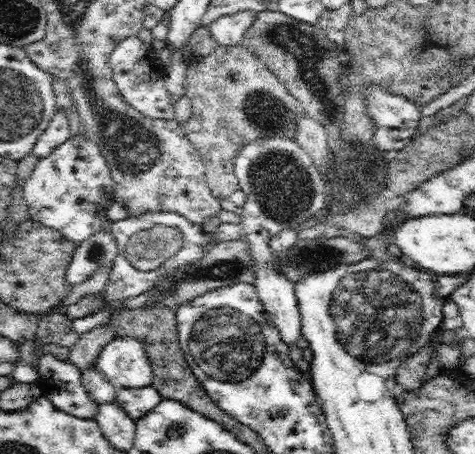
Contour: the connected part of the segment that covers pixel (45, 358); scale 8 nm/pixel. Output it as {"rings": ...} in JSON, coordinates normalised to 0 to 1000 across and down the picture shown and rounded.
{"rings":[[[105,778],[88,780],[78,817],[76,857],[88,859],[88,872],[122,901],[173,923],[198,921],[206,910],[208,892],[185,872],[168,815],[147,795],[126,795]]]}

